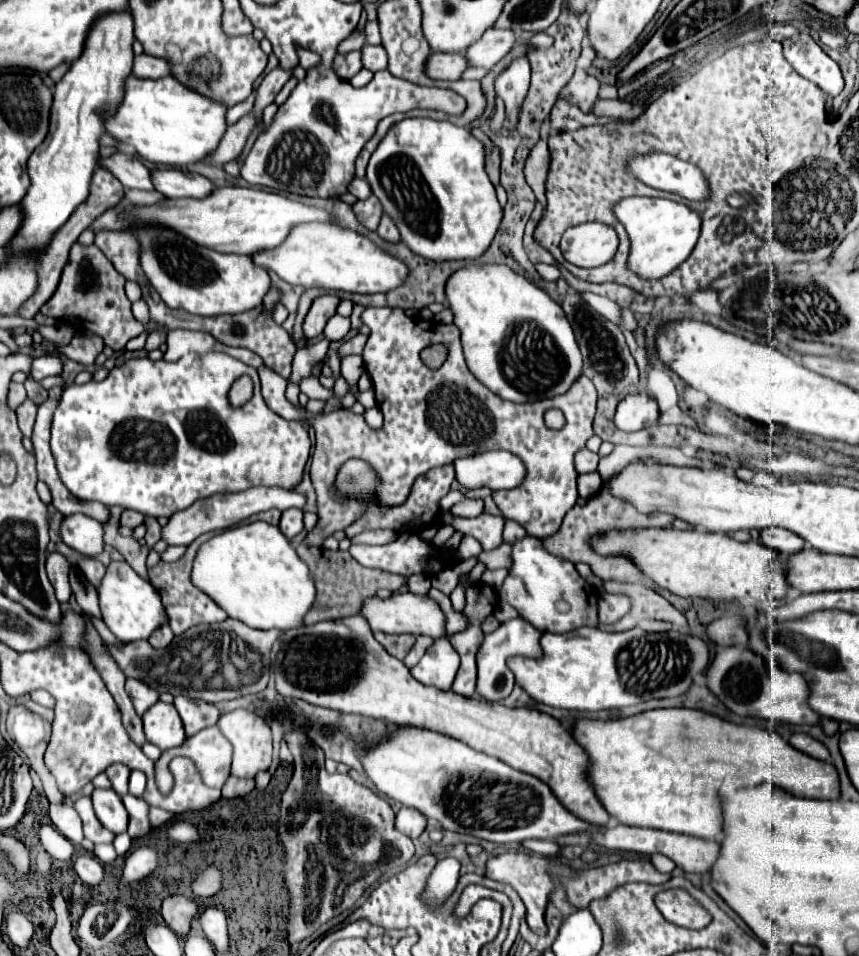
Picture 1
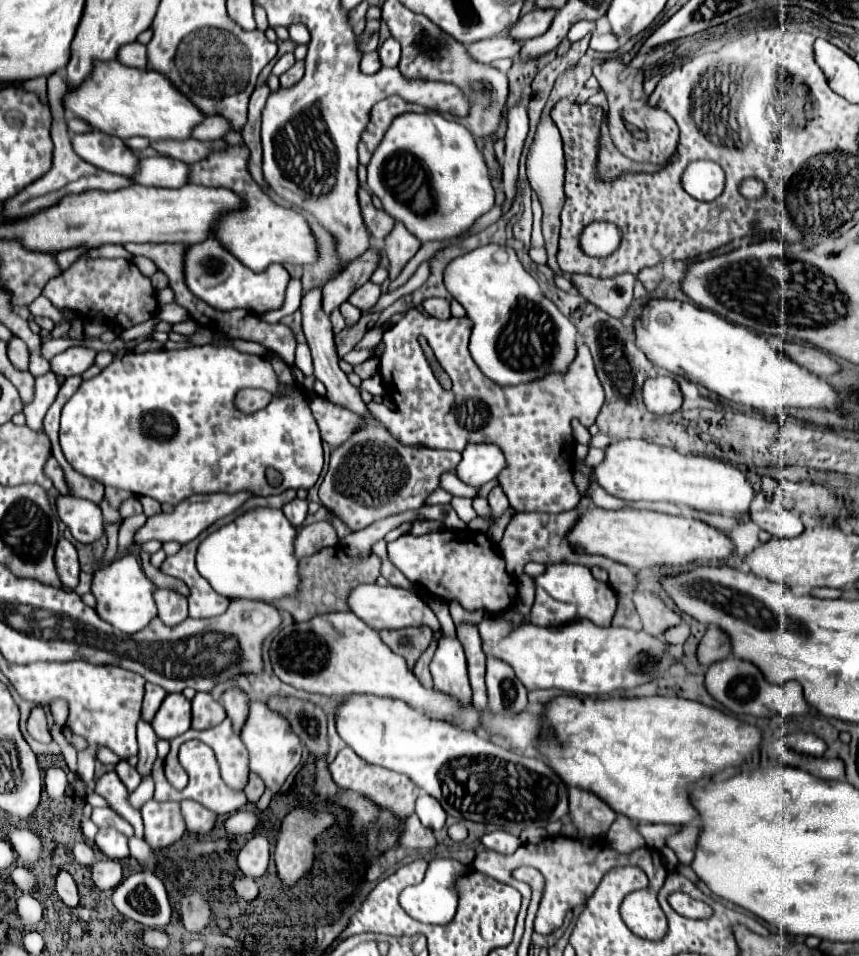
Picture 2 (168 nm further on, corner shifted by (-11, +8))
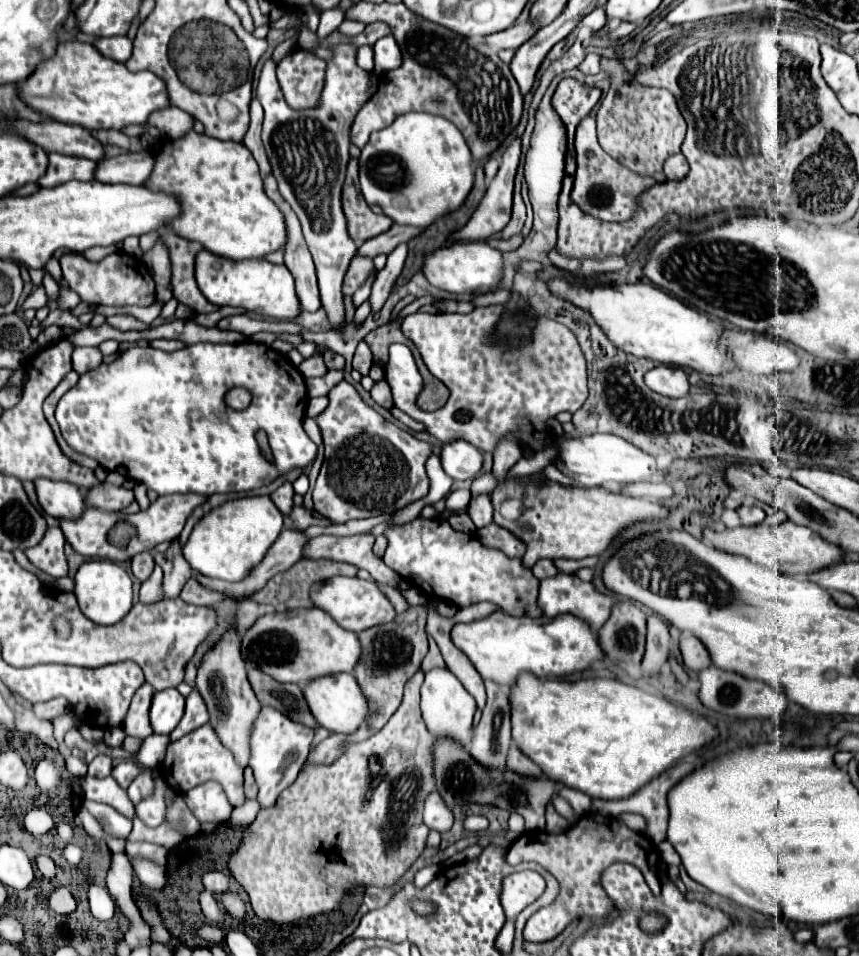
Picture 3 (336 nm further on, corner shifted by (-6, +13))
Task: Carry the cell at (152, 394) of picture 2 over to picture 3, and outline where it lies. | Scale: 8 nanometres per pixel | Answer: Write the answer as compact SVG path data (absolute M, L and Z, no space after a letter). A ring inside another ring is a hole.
M197 342L191 346L185 346L181 350L175 352L163 352L163 350L155 350L151 346L135 346L129 348L121 354L119 360L111 362L111 364L101 364L95 370L89 370L85 374L79 376L79 382L59 400L57 410L55 410L55 418L61 426L61 432L65 436L65 440L69 442L71 448L75 448L77 452L83 452L91 458L95 458L105 470L115 470L119 474L123 474L125 478L137 480L137 482L145 482L149 486L149 490L155 490L157 494L185 494L185 492L197 492L197 494L215 494L215 492L247 492L253 488L261 488L269 482L273 482L279 474L291 470L291 468L307 468L315 454L317 454L317 446L315 442L305 434L303 430L303 418L305 418L305 406L307 406L307 386L305 386L305 378L299 372L297 366L293 366L291 360L287 360L281 352L275 352L273 348L265 346L265 344L257 344L257 342L241 342L241 344L207 344L207 342ZM231 388L245 388L251 392L251 404L245 410L233 410L231 406L225 404L225 394ZM257 430L265 430L269 436L269 446L271 446L271 454L273 454L273 462L265 460L261 454L261 448L255 440L255 432Z

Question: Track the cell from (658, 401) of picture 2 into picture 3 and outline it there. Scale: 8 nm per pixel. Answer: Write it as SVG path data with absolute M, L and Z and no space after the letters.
M659 364L653 370L649 370L645 374L645 384L651 390L669 398L681 398L681 396L687 396L689 392L687 374L681 368L673 368L665 364Z

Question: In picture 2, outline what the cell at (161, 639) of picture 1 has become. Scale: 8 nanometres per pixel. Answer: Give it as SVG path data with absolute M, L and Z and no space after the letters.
M158 589L154 593L154 599L158 605L158 617L168 627L174 627L188 617L188 601L184 595L174 593L174 591L166 591L166 589Z

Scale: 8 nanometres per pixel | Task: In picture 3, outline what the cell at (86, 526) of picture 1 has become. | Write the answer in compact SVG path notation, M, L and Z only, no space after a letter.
M37 478L35 492L41 508L53 518L77 518L85 508L83 492L69 482L53 482L49 478Z

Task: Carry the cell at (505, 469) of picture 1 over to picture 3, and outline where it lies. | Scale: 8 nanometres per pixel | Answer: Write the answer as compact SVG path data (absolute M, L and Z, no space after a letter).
M457 440L443 446L441 464L443 464L443 470L453 480L471 480L479 474L483 466L483 456L473 444L465 440Z

